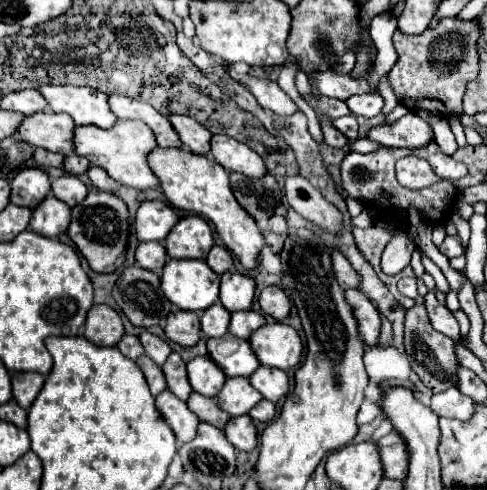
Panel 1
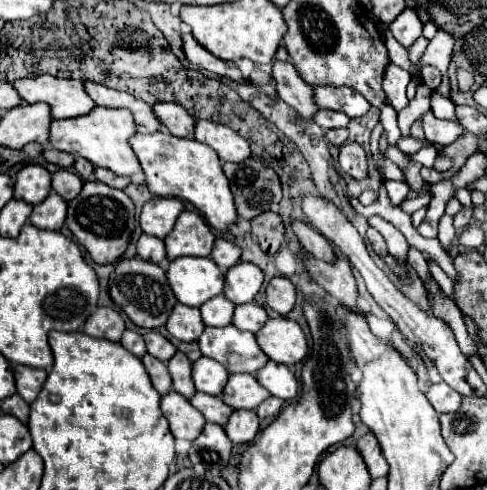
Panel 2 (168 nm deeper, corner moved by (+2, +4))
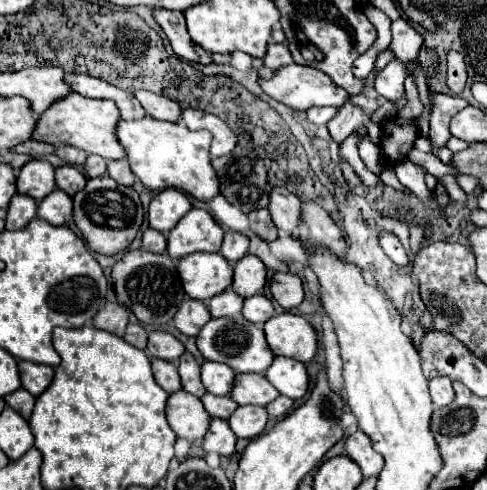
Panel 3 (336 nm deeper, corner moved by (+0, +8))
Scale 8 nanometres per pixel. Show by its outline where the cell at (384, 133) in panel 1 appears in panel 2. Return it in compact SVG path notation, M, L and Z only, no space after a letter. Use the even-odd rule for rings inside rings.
M427 112L423 116L423 130L425 130L425 138L429 142L443 144L443 146L455 142L465 132L459 122L453 122L453 120L437 120L431 112Z

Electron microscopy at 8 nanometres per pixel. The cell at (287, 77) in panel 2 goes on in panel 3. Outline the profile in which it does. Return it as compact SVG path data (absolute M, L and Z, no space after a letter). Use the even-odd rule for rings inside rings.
M269 44L263 64L265 64L265 68L275 70L275 68L283 68L287 64L293 64L293 58L291 58L291 52L285 44Z

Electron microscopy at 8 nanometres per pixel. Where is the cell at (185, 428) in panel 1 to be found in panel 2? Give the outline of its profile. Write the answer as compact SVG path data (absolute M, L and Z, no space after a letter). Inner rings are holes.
M175 390L161 396L161 410L175 438L195 440L205 426L205 418L201 416L201 412L197 412L197 408L193 408L191 402Z

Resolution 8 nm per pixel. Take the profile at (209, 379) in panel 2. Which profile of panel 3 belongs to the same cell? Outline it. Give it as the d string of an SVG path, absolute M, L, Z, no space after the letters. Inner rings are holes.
M205 362L201 366L201 380L207 392L217 394L217 396L227 396L231 392L235 372L227 368L227 364L219 362Z

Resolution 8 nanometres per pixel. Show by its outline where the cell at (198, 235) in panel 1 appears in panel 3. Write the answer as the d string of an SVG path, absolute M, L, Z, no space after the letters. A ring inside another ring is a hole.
M191 208L167 236L171 258L183 258L193 252L219 252L223 228L205 210Z

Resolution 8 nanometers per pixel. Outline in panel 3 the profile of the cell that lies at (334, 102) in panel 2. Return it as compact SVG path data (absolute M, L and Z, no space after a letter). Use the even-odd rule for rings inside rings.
M289 64L281 70L277 70L273 74L271 80L261 80L261 88L275 100L295 108L295 110L307 110L313 106L335 106L339 108L339 104L345 104L349 100L349 94L343 92L343 88L339 88L327 74L323 74L317 68L311 66L299 66L299 64Z

